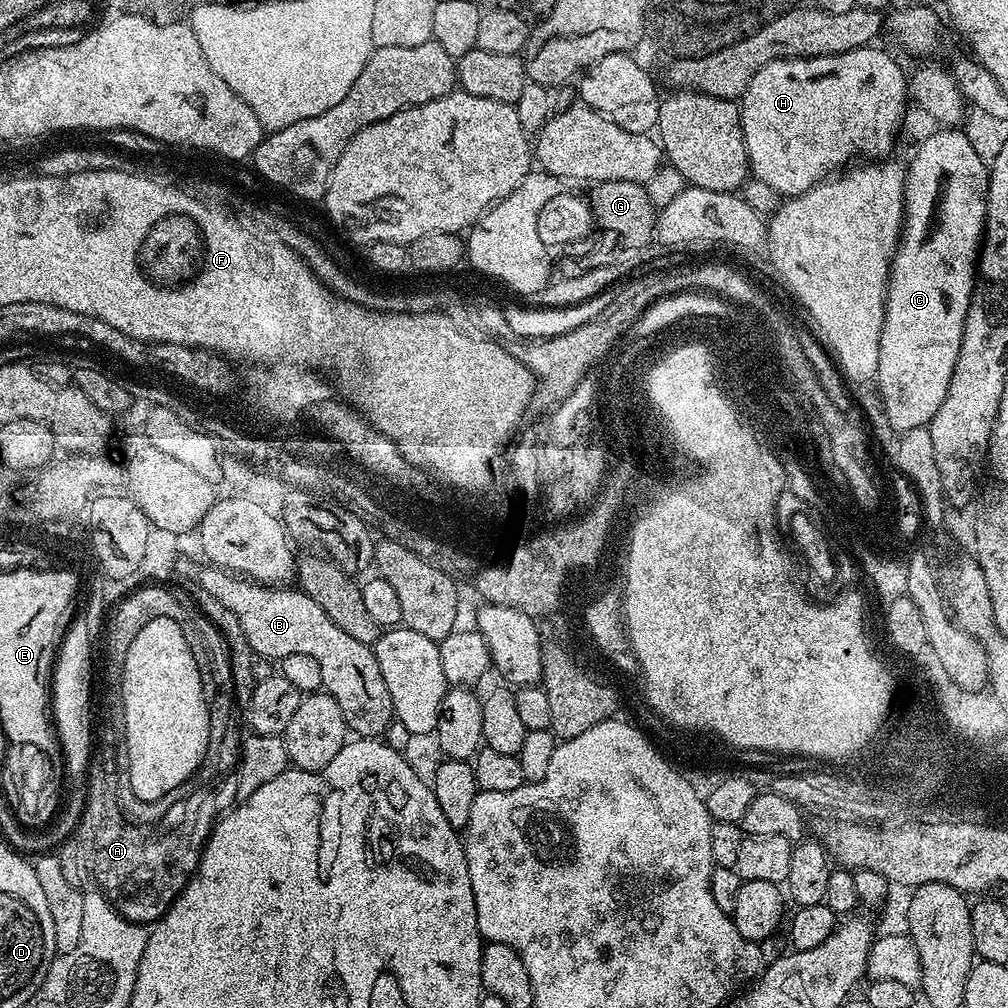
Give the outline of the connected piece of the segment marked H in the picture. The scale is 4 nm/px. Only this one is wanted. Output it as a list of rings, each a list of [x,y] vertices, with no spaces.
[[[801,56],[799,58],[779,58],[766,64],[750,82],[738,103],[740,105],[740,125],[748,151],[748,167],[751,175],[770,186],[770,190],[779,192],[781,197],[797,196],[810,190],[821,180],[829,179],[845,166],[851,165],[857,158],[884,158],[896,144],[896,135],[900,132],[900,123],[904,120],[904,111],[910,108],[908,91],[909,77],[899,68],[895,59],[891,62],[826,62],[826,56]]]

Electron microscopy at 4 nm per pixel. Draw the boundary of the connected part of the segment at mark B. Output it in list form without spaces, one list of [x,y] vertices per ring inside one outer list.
[[[205,567],[198,572],[199,587],[214,594],[233,611],[235,623],[239,624],[257,657],[310,654],[310,658],[318,662],[318,670],[322,670],[323,691],[338,702],[338,710],[342,710],[349,733],[360,738],[385,735],[394,721],[392,699],[390,690],[386,690],[386,682],[382,682],[376,653],[369,645],[358,642],[358,638],[350,638],[346,630],[338,630],[338,626],[330,622],[326,610],[305,592],[276,592],[280,590],[272,586],[253,586],[222,568]]]

